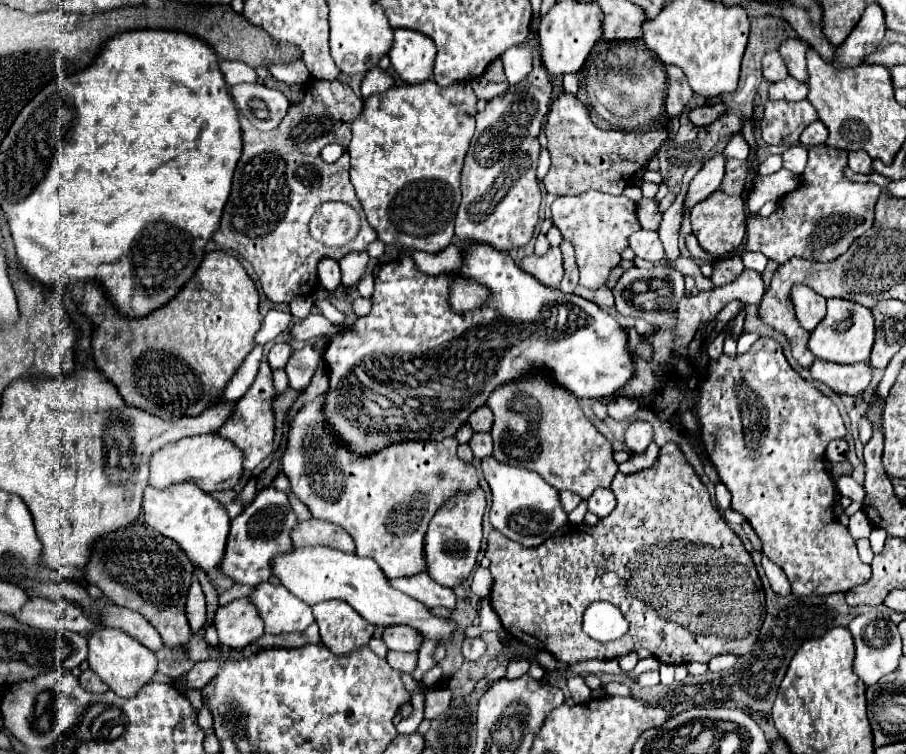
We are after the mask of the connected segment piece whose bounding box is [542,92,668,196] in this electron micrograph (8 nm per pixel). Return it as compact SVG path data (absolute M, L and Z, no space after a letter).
M562 92L550 104L550 112L546 116L546 138L552 166L542 182L548 194L566 196L598 190L618 196L668 138L668 114L662 114L650 132L602 130L590 120L588 108L574 94Z

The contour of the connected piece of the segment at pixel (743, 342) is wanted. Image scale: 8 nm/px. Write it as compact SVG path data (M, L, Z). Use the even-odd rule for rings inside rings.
M744 332L740 338L738 338L738 354L744 354L750 350L750 346L760 338L758 332Z

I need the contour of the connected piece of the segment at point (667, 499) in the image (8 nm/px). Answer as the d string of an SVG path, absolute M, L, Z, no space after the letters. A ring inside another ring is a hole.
M668 442L660 450L658 462L636 474L616 474L610 490L616 494L618 506L606 518L600 518L596 526L588 524L564 524L560 532L554 532L544 544L538 548L524 548L508 540L498 530L492 530L488 536L486 558L492 562L490 572L494 578L494 586L490 592L490 604L502 620L504 630L516 640L528 644L534 650L544 650L554 654L556 660L566 664L578 664L586 660L612 660L628 652L636 652L640 648L648 648L660 662L664 664L688 664L688 662L708 662L720 654L736 654L742 656L752 650L760 624L764 622L764 588L758 578L752 556L746 552L742 540L734 534L734 530L720 516L716 506L710 500L710 494L696 474L696 470L688 464L678 444ZM704 548L712 548L716 556L724 556L724 564L728 564L728 572L736 572L736 580L732 580L732 588L724 588L724 592L732 592L732 596L724 596L724 600L732 600L732 604L724 604L724 608L740 608L740 612L732 612L732 616L740 616L744 620L744 636L720 636L720 632L692 632L688 624L680 624L680 620L672 620L672 616L660 616L656 608L642 598L638 598L632 588L628 588L628 580L632 576L644 576L644 584L654 586L658 590L658 600L672 600L672 596L704 596L708 588L704 588L704 572L712 572L712 564L708 564L708 556L704 556ZM606 600L618 606L624 618L630 622L630 630L608 644L596 642L582 632L582 612L590 602Z

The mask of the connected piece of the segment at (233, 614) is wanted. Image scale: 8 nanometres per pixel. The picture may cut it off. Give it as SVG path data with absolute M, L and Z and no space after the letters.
M238 598L226 606L220 606L214 616L218 642L224 648L236 650L252 644L264 632L264 622L250 600Z

